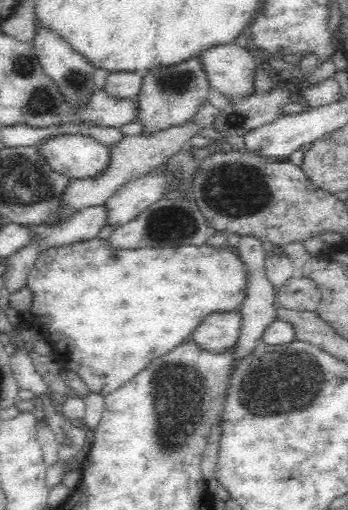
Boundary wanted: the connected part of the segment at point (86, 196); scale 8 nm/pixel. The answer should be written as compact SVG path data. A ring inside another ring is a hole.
M205 102L200 109L201 115L185 124L166 127L147 134L125 135L119 143L109 147L111 165L101 177L95 179L95 181L92 181L92 179L71 180L71 185L67 189L67 199L65 199L65 202L69 204L69 208L73 208L69 215L85 207L103 206L105 201L112 197L125 183L149 174L150 170L159 166L163 160L170 157L177 149L181 149L183 145L186 145L192 136L198 134L200 127L207 126L207 123L213 119L213 113L216 109Z

